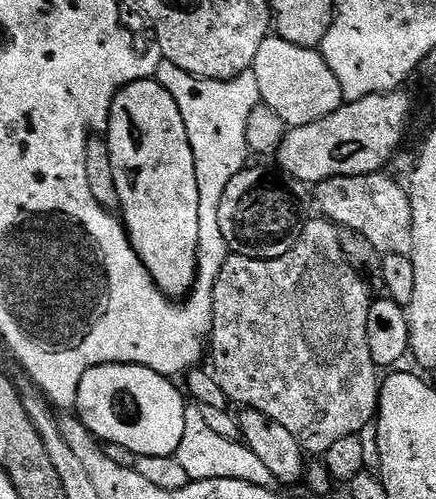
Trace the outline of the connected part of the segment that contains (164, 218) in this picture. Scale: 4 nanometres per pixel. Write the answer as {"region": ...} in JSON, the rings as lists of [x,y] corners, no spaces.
{"region":[[[150,80],[127,88],[114,102],[108,118],[110,162],[122,200],[120,215],[132,247],[163,293],[182,299],[200,277],[201,197],[184,115],[165,87]]]}

